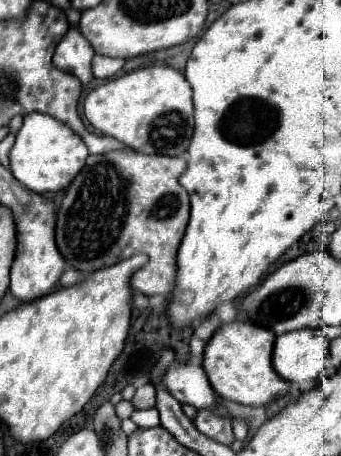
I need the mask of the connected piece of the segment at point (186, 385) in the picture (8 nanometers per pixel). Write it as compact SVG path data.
M185 361L169 367L161 377L161 383L165 383L169 393L179 403L187 403L199 409L215 407L215 393L201 363L197 361Z

